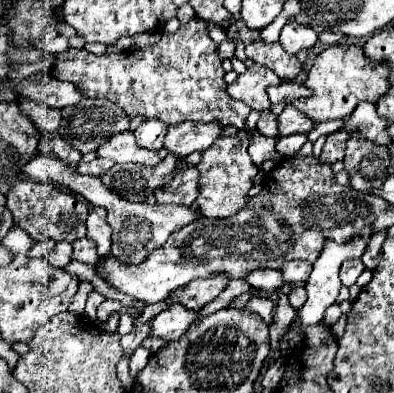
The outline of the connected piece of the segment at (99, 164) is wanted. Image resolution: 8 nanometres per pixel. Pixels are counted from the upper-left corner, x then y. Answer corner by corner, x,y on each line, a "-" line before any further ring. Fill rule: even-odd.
95,158
91,162
79,162
77,170
79,174
91,174
91,176
101,176
103,172
107,172
113,166
113,162
107,162
103,158

